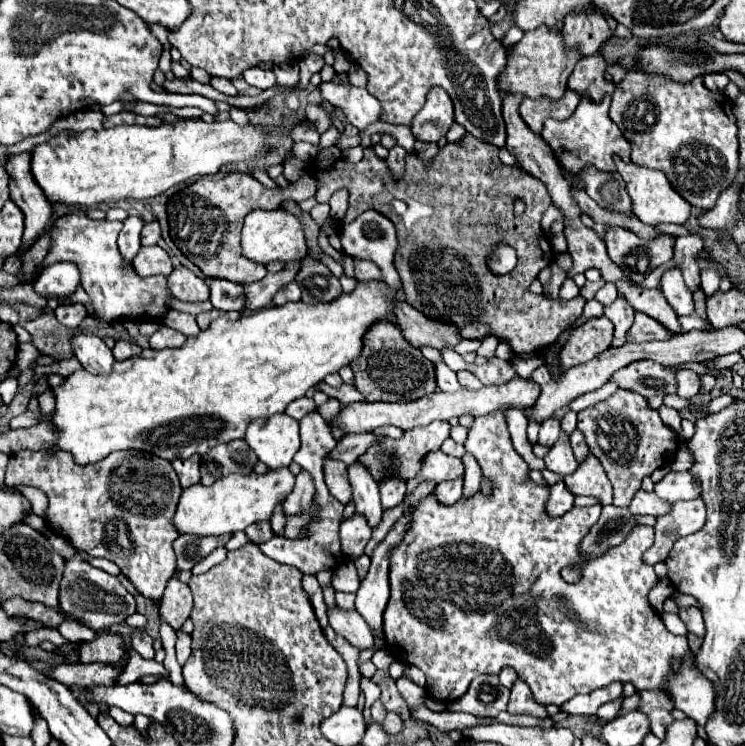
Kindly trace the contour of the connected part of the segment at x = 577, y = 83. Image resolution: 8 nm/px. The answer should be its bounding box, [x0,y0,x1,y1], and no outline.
[568,53,614,101]

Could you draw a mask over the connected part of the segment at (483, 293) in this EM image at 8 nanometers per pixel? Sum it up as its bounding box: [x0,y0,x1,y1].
[314,133,586,355]

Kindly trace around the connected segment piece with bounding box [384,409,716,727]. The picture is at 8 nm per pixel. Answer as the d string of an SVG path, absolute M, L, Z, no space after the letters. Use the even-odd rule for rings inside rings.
M498 409L498 411L494 411L486 417L476 417L474 425L469 428L468 441L465 441L464 446L480 463L482 477L486 481L490 481L492 489L490 489L488 495L484 495L482 491L476 491L472 497L462 497L454 505L442 505L434 497L434 493L428 493L424 497L424 501L418 503L418 507L412 511L410 529L404 533L402 543L392 547L392 551L390 551L390 589L392 589L392 595L390 595L388 607L384 611L384 633L386 633L388 649L394 653L394 657L398 657L404 663L420 667L426 673L426 691L432 693L436 699L442 699L442 701L460 699L466 693L470 681L476 675L480 675L480 673L500 673L500 669L504 665L510 665L530 685L534 701L538 701L540 705L548 705L548 703L564 705L566 701L570 701L578 693L592 693L594 689L600 689L600 687L618 679L622 683L626 683L626 681L634 683L634 687L638 691L644 691L644 689L666 691L668 695L672 695L672 703L674 703L676 709L684 711L700 727L706 727L706 721L710 721L710 717L714 713L714 697L716 697L714 683L710 679L702 677L702 673L698 673L698 669L694 665L694 653L688 647L688 639L670 633L666 629L666 625L662 623L662 619L656 615L656 611L650 607L650 601L648 601L648 593L654 585L658 585L658 577L654 573L654 567L650 567L642 561L642 555L654 543L654 527L648 527L648 525L634 527L630 531L630 535L620 545L616 545L616 549L608 549L602 557L580 561L582 559L580 557L582 537L586 537L590 527L598 521L600 505L574 507L572 511L564 513L562 517L550 517L546 513L546 501L550 497L548 487L540 487L530 479L530 467L526 465L526 461L518 455L518 451L512 445L508 425L506 425L506 417L504 417L504 409ZM578 563L580 563L580 575L582 575L580 581L578 583L566 583L560 575L560 569L568 567L568 565L578 565ZM674 661L680 661L680 667L674 669Z

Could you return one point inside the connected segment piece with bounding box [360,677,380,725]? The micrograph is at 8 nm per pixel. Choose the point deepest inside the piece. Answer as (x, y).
(371, 691)

